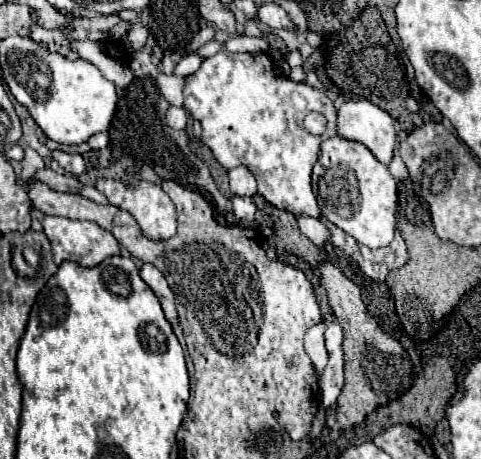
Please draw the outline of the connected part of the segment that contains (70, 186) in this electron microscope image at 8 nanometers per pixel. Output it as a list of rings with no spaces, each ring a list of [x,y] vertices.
[[[41,168],[35,172],[35,180],[41,180],[43,184],[47,184],[51,190],[57,190],[57,192],[77,192],[81,188],[81,182],[71,176],[71,174],[59,174],[51,168]]]

